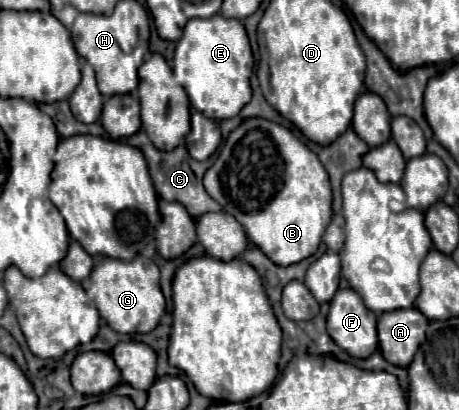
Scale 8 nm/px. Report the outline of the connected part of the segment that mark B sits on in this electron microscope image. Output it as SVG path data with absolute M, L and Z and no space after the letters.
M260 117L244 119L240 127L230 131L216 161L204 175L204 189L224 207L226 213L234 215L234 219L242 223L248 239L258 245L272 263L282 267L316 253L322 233L332 217L332 189L318 155L310 151L288 127Z

